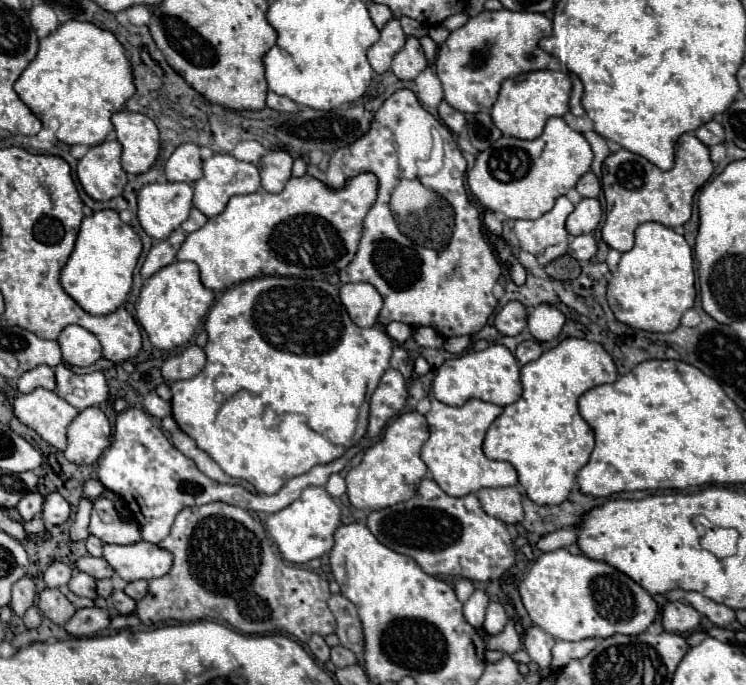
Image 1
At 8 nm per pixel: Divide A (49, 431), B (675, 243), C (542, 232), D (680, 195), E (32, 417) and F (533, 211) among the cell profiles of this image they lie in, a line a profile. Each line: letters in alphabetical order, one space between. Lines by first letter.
A E
B
C
D
F

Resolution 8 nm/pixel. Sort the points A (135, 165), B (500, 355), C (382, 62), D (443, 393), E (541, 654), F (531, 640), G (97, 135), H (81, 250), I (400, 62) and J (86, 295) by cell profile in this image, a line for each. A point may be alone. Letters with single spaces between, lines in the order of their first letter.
A
B D
C
E F
G
H J
I

